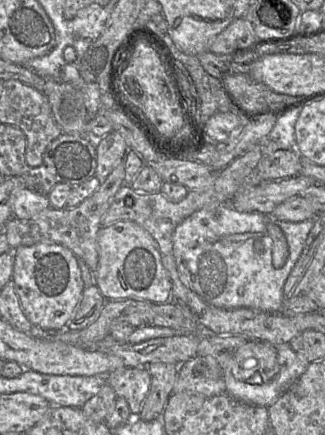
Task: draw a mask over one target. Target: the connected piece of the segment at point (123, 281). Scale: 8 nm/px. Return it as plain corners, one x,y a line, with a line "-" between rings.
116,221
102,226
97,236
96,287
107,300
144,300
164,304
171,300
171,280
161,263
157,242
132,221

